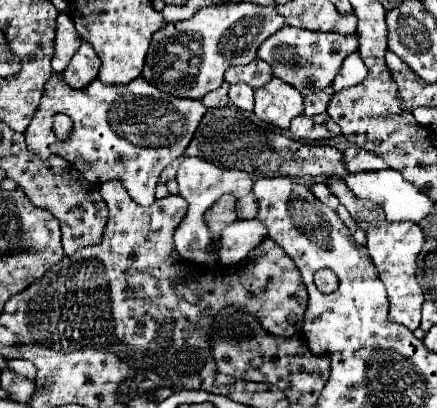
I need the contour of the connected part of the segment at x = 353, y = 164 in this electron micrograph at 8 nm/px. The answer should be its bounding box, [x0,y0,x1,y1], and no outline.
[342,147,388,171]

